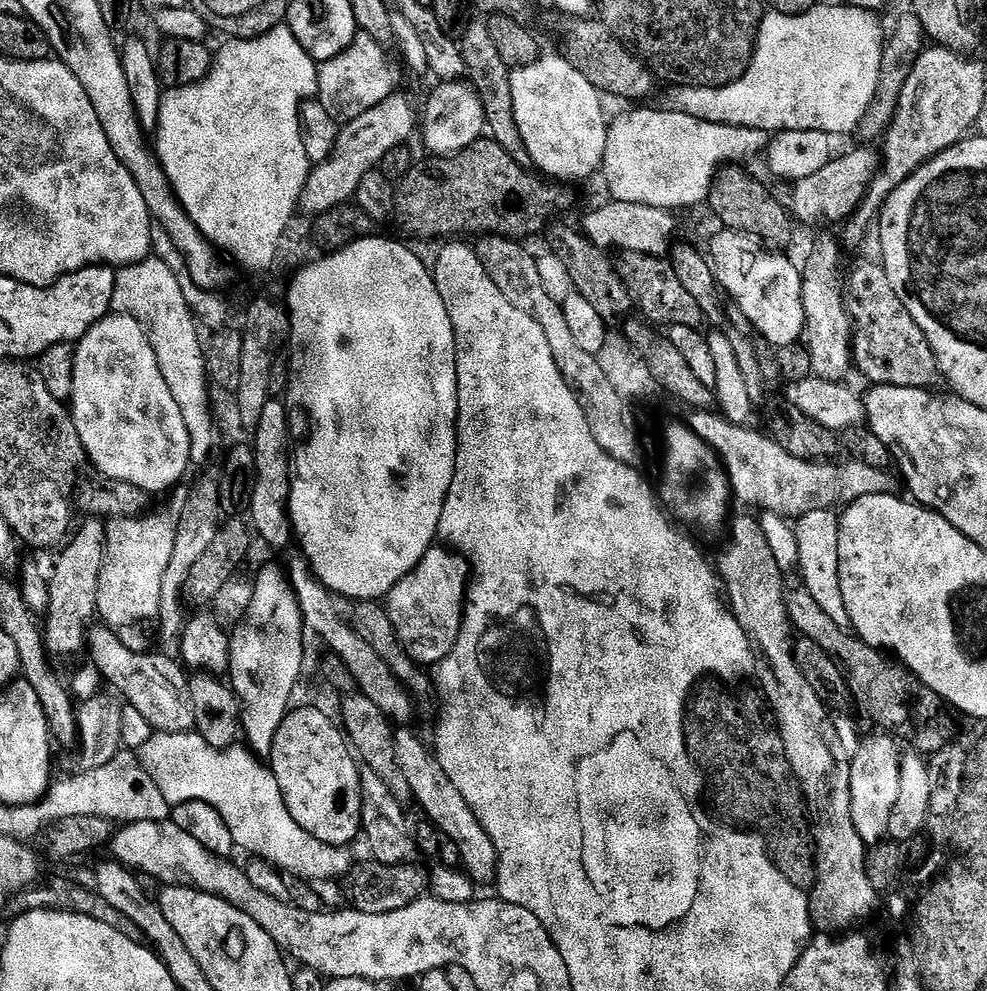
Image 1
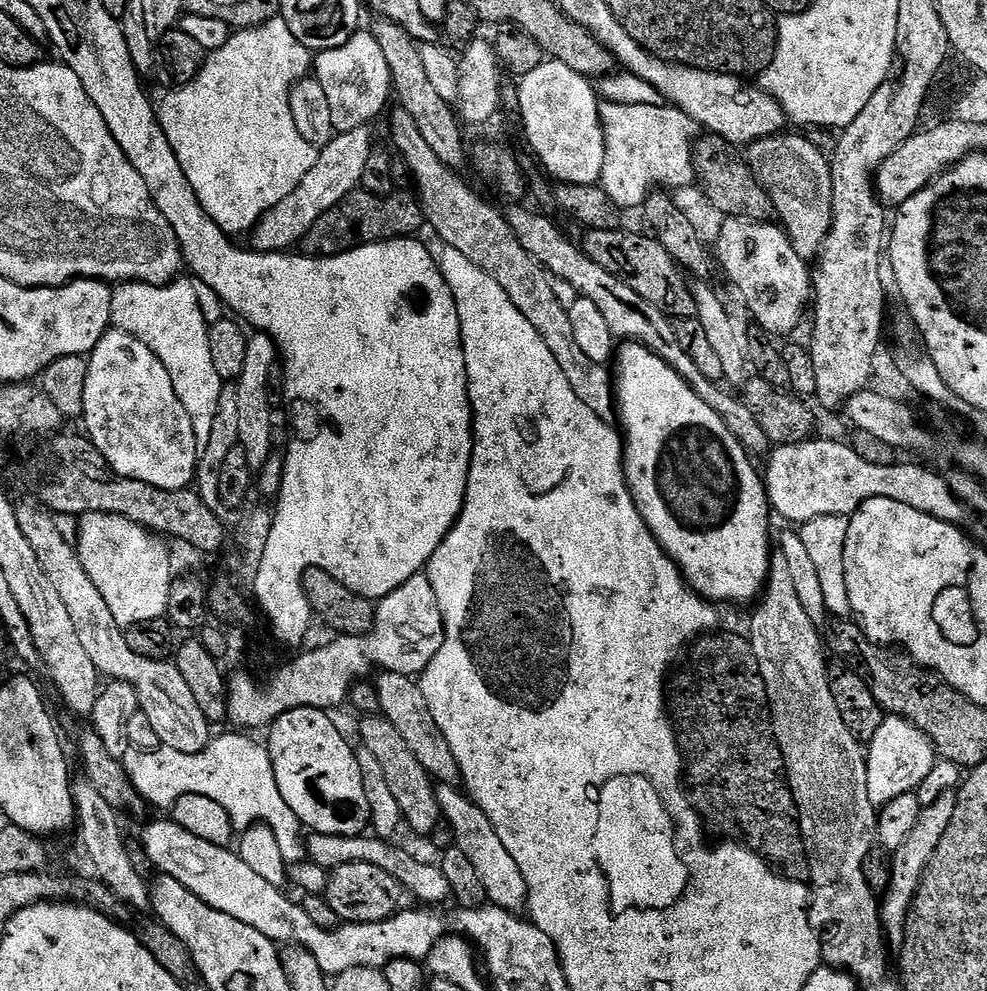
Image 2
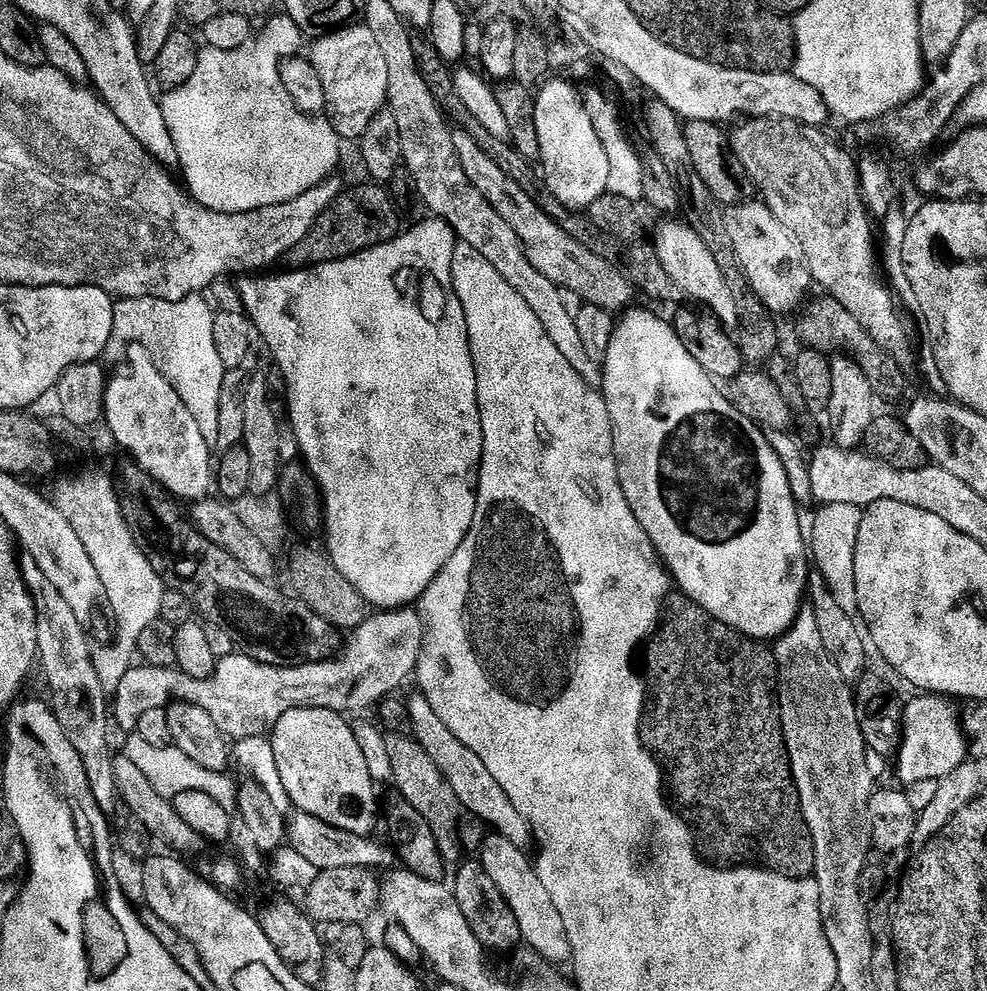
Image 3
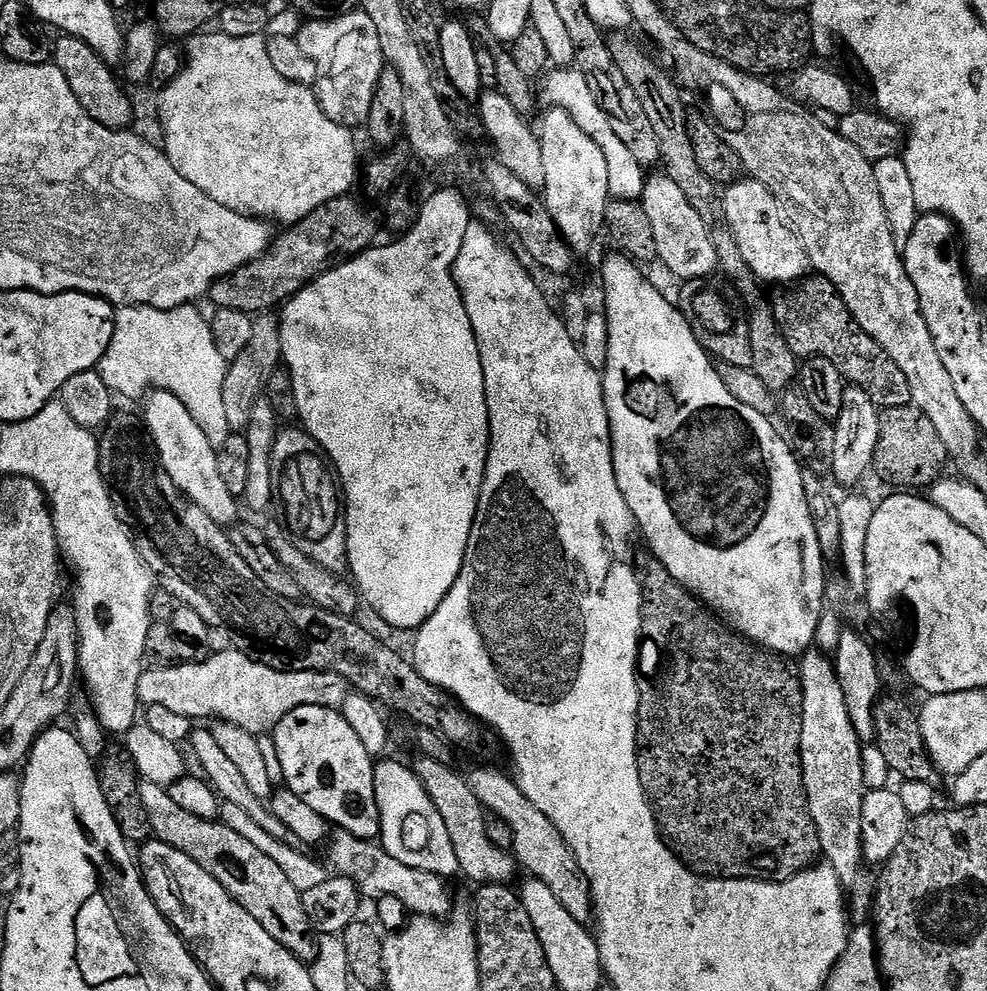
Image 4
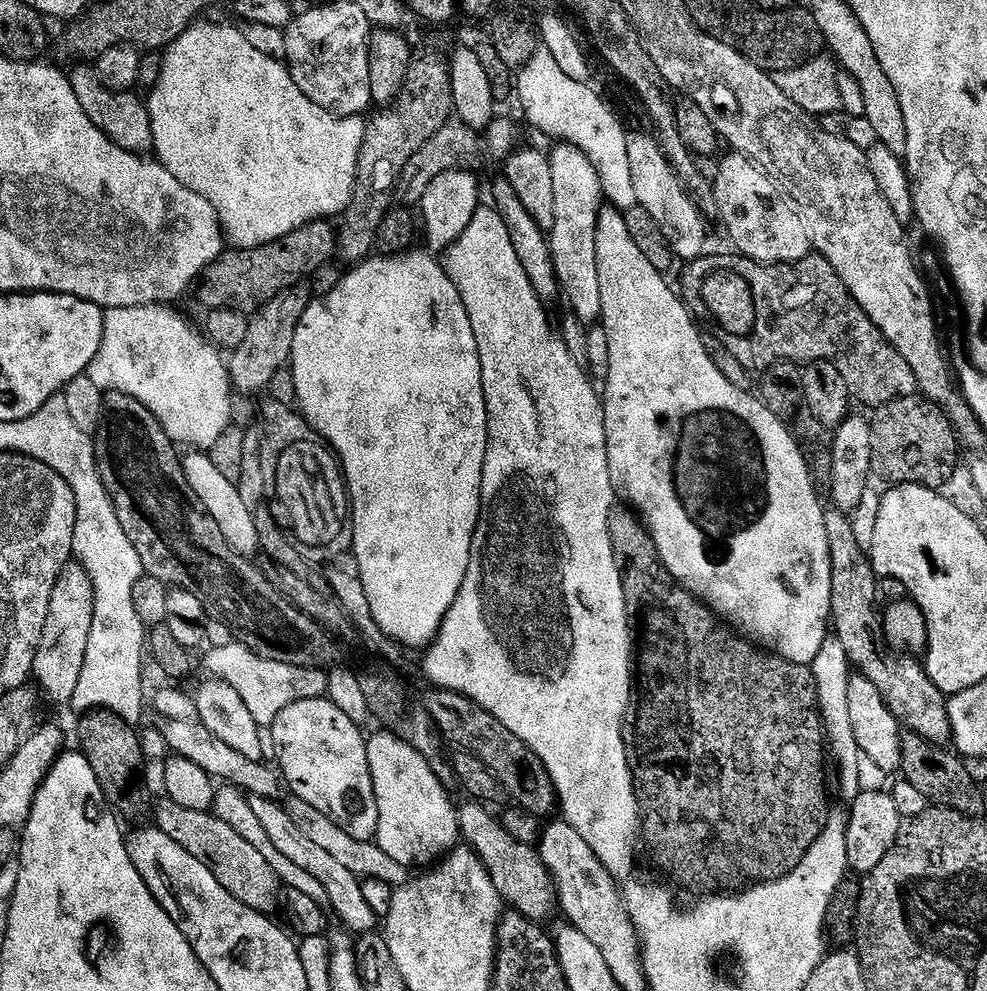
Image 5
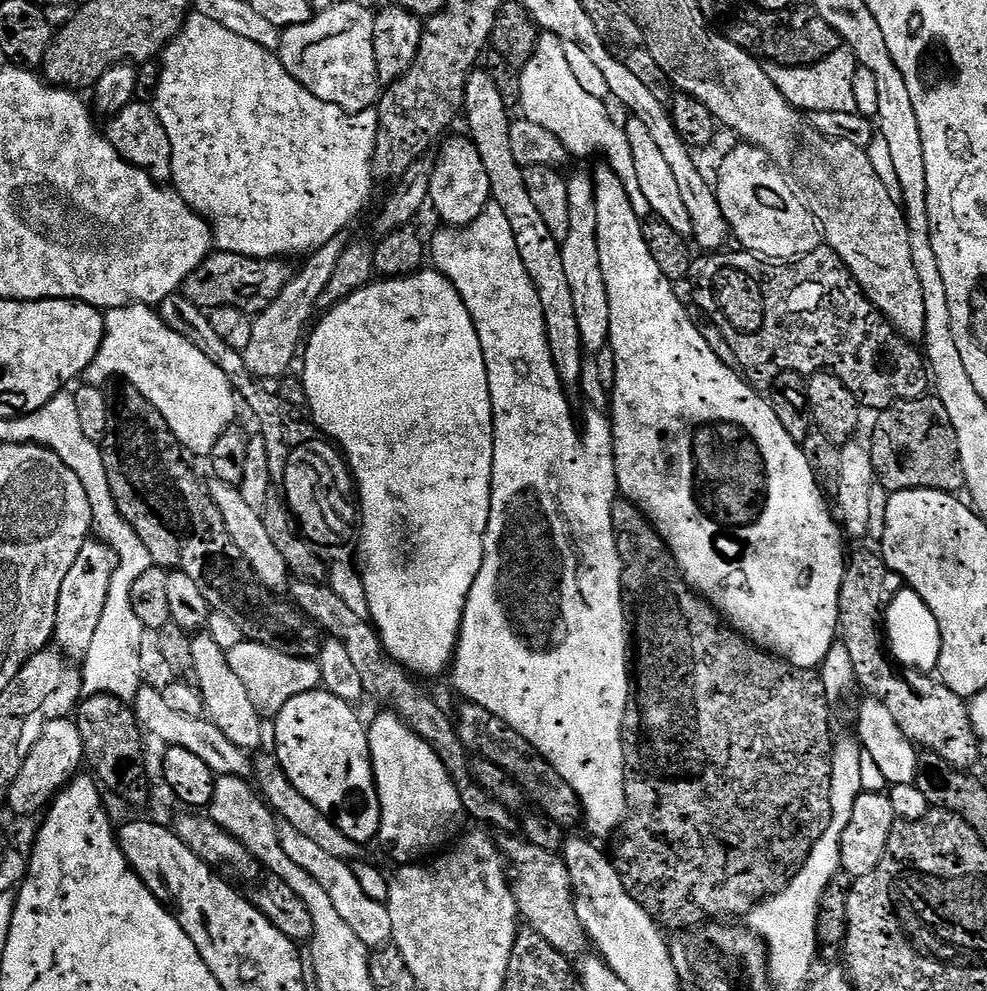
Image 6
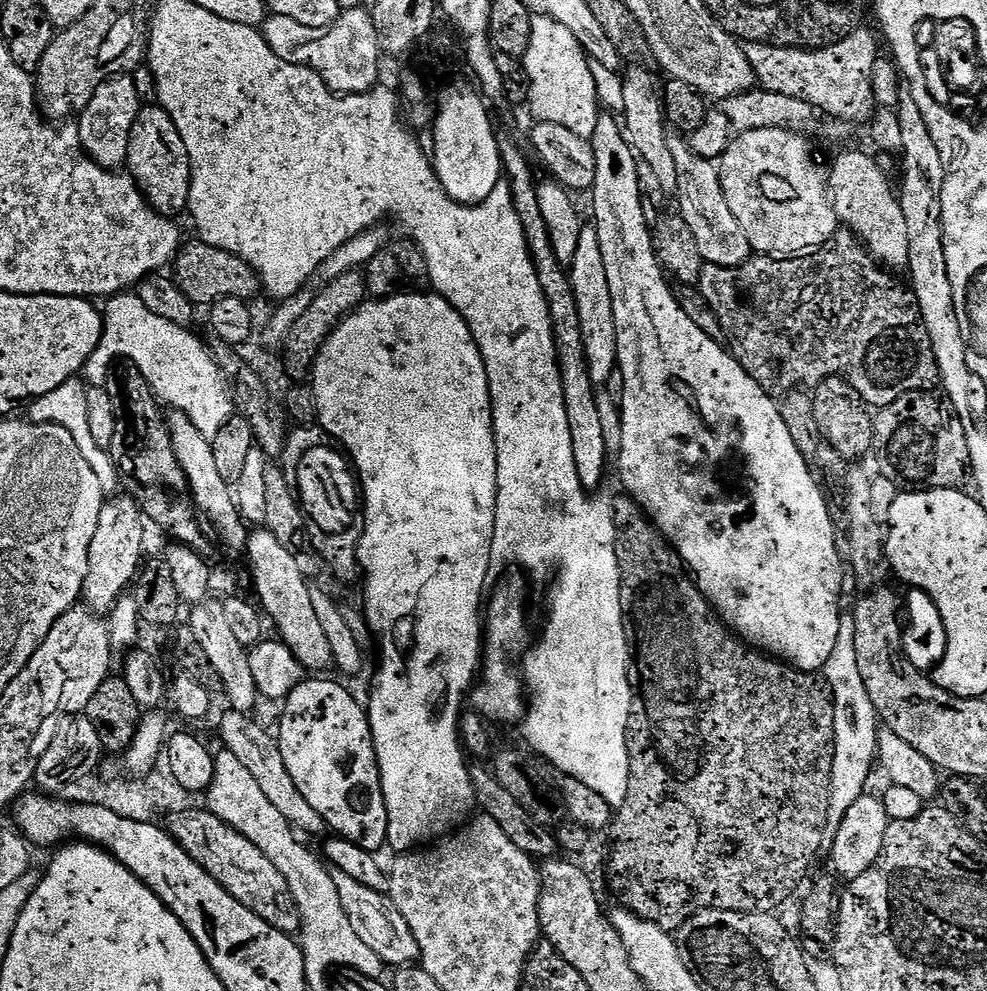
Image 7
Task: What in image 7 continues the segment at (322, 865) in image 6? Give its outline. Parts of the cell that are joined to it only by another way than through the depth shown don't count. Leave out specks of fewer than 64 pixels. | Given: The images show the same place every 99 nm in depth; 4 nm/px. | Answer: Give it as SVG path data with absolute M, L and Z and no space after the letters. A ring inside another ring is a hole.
M338 871L332 872L334 884L338 888L338 896L342 900L343 909L346 910L347 917L350 918L350 926L357 931L358 938L364 944L364 948L376 957L382 958L384 964L390 968L401 968L415 963L420 956L420 947L417 939L414 938L413 931L410 930L409 923L403 918L401 911L394 906L391 897L385 893L370 890L369 887L362 886L360 882L350 878L350 874L342 874Z

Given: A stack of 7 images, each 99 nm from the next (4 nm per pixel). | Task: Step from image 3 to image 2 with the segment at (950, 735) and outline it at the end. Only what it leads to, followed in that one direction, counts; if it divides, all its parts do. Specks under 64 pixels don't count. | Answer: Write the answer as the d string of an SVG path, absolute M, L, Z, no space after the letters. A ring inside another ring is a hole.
M889 714L883 717L872 740L866 744L866 755L866 786L870 790L870 802L877 806L886 805L899 795L915 793L938 759L932 739L917 724Z

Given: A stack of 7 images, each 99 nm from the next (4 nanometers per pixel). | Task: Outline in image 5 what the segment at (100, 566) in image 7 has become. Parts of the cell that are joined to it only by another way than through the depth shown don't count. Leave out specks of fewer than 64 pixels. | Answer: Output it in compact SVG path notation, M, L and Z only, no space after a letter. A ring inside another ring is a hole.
M75 562L65 564L54 594L50 594L50 610L46 626L42 626L42 642L36 651L31 679L56 704L71 705L78 678L82 678L82 662L86 662L86 646L90 642L90 626L94 620L94 594L90 578Z

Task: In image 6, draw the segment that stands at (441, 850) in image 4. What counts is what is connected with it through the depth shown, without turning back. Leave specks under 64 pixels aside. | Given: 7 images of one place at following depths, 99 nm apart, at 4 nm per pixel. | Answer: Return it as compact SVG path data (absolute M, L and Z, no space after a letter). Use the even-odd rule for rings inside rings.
M391 710L381 711L381 716L377 718L368 728L368 745L370 746L370 758L372 759L372 769L374 770L374 778L376 779L376 789L378 790L378 798L380 799L380 834L379 843L384 843L384 848L388 851L388 856L392 860L397 860L397 865L411 865L417 863L421 858L427 857L427 852L443 849L448 839L455 834L460 828L460 823L466 820L466 813L462 806L462 798L458 792L458 786L454 784L446 766L442 764L442 758L438 756L435 750L425 742L417 732L413 732L395 712Z

